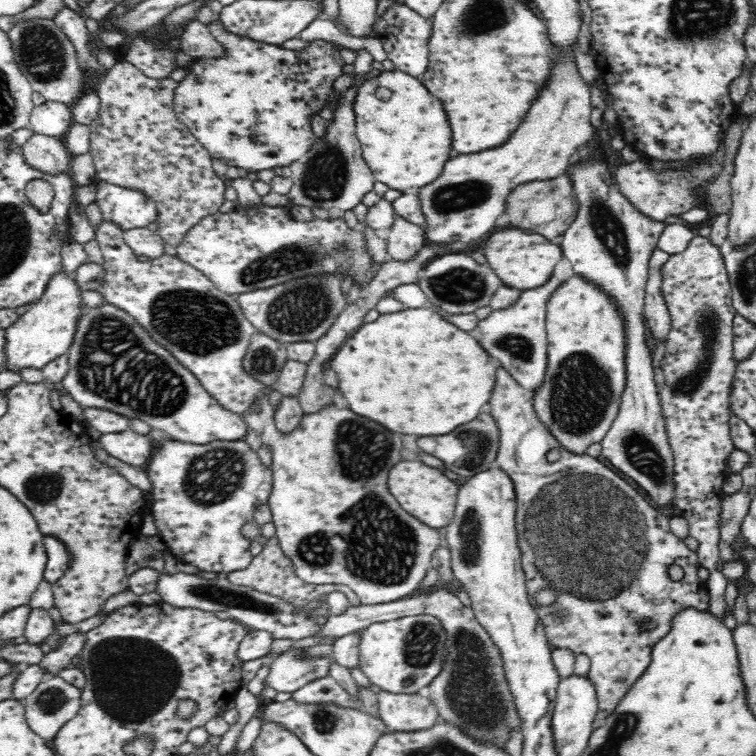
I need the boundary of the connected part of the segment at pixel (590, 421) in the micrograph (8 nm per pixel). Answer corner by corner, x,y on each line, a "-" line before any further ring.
574,275
564,281
548,299
546,305
548,364
540,388
534,392
534,409
538,419
569,452
582,455
592,444
601,442
616,420
622,392
626,386
626,335
624,317
606,291
598,285

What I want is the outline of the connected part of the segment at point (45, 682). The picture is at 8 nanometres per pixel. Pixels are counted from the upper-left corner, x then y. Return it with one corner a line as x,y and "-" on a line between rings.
46,673
40,684
22,701
30,728
42,738
53,740
56,732
78,714
81,689
60,676

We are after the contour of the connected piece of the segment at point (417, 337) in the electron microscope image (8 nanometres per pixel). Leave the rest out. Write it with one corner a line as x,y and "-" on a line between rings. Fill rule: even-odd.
432,305
406,307
398,312
381,314
370,324
362,324
350,340
345,340
338,348
328,366
338,375
340,392
356,414
368,416
392,432
414,436
442,436
460,424
474,420
482,412
482,406
489,404
498,370
490,362
490,355
480,345
476,334
452,325

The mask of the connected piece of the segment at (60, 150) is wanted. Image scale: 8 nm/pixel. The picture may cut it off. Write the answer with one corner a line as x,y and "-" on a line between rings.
34,133
19,150
25,161
46,174
69,172
72,155
57,137

